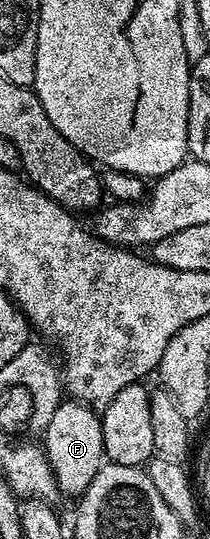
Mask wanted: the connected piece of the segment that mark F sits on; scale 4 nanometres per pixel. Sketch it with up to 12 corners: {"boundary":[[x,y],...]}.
{"boundary":[[59,402],[41,434],[58,492],[82,497],[105,464],[103,422]]}

